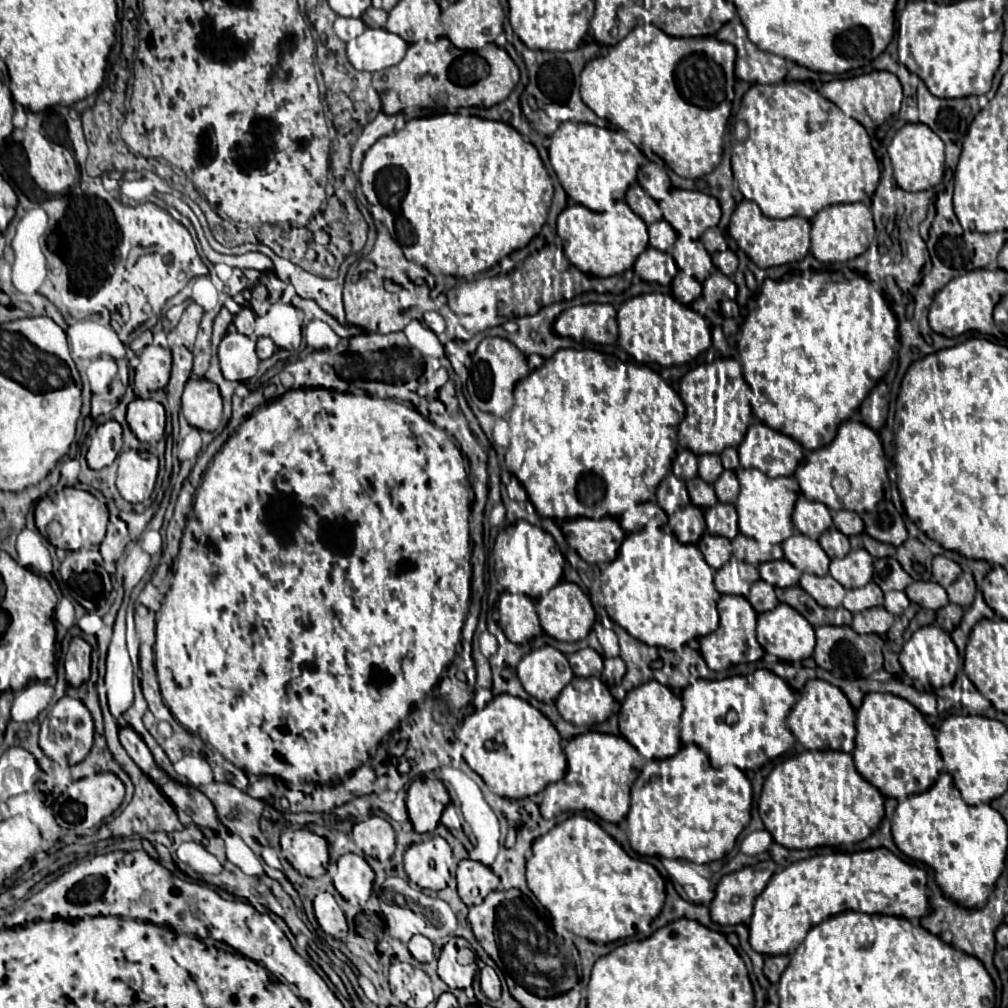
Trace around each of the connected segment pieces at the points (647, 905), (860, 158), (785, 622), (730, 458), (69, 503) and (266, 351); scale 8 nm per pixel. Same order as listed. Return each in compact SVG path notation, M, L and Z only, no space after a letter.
M584 815L568 817L532 843L532 857L526 863L526 879L540 905L546 907L552 917L562 919L568 931L600 943L650 931L650 923L662 911L666 897L666 883L660 873L650 863L630 857L614 837L610 837L596 821Z
M780 81L776 85L752 85L740 107L740 119L748 123L748 139L732 147L732 171L742 195L762 209L766 217L788 219L794 215L812 219L822 207L834 203L870 203L880 179L880 165L870 135L852 117L844 115L832 101L802 81Z
M780 603L772 611L758 615L758 643L766 653L776 655L780 661L802 661L812 655L816 637L814 627L798 611L794 611L794 607Z
M728 447L726 451L722 451L720 453L720 459L722 459L724 469L736 469L738 467L738 453L732 447Z
M64 487L50 497L42 497L36 505L34 515L36 515L36 527L40 529L42 535L46 535L46 525L50 521L58 521L62 525L62 539L68 543L68 547L72 551L98 547L104 539L106 523L108 523L106 505L100 503L92 493L80 491L80 489L74 489L74 487Z
M260 337L260 339L256 341L256 351L258 351L258 357L260 357L260 359L268 359L268 357L274 355L276 345L274 345L274 341L272 341L270 337Z

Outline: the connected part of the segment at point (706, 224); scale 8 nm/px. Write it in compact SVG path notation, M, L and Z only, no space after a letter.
M672 189L660 207L674 231L690 239L698 239L706 229L716 227L722 215L718 199L702 191Z

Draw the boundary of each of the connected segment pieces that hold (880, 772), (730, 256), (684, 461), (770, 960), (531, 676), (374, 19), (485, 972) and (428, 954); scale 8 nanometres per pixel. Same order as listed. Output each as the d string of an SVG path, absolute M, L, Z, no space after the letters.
M868 693L862 707L856 713L856 749L854 761L860 775L876 785L884 797L908 797L926 791L944 769L942 757L936 747L936 737L932 727L926 723L924 715L906 699L890 693Z
M730 249L724 251L724 253L720 253L720 257L718 257L718 261L716 261L716 267L718 267L724 275L732 277L734 271L738 269L738 257L736 257L736 253L730 251Z
M682 449L676 459L674 459L674 465L672 465L672 473L682 479L682 481L690 481L694 479L694 475L698 475L698 457L688 451L688 449Z
M768 955L764 963L764 975L770 979L770 983L778 983L782 971L786 969L790 957L788 955Z
M540 647L522 657L516 667L522 687L538 701L552 703L574 677L564 653L554 647Z
M368 7L362 15L362 21L368 27L384 27L386 19L388 19L388 13L384 9L376 9L376 7Z
M484 967L480 971L480 985L488 999L494 999L494 1001L500 999L500 977L492 967Z
M414 935L407 945L412 956L421 963L428 963L435 959L434 946L425 942L425 936Z

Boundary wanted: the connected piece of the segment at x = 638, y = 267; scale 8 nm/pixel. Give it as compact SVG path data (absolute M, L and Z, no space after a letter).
M648 247L634 263L634 273L638 277L642 277L644 281L652 281L652 283L660 283L660 285L668 285L674 275L678 273L678 267L672 259L670 253L666 251L658 251L654 247Z

